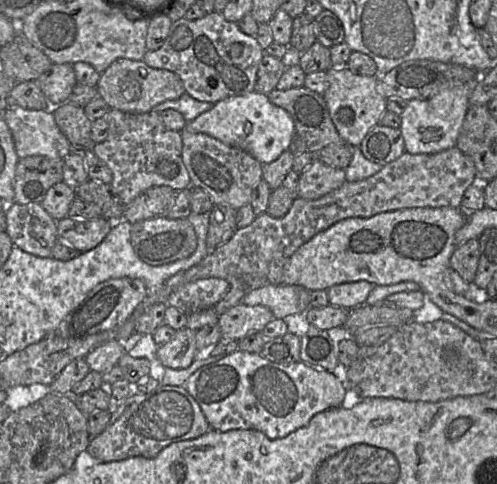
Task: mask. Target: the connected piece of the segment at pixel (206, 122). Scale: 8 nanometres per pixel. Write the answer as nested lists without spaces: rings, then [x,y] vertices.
[[[253,91],[216,102],[210,110],[188,122],[184,130],[207,134],[246,151],[261,164],[268,164],[289,149],[294,123],[286,110],[270,102],[267,94]]]

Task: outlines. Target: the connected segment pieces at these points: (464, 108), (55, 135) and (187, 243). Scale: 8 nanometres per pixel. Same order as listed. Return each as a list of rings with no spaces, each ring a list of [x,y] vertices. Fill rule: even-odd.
[[[461,84],[444,89],[426,99],[412,99],[400,115],[400,131],[405,151],[410,154],[433,154],[456,146],[464,118],[469,110],[472,85]]]
[[[8,106],[2,112],[20,159],[28,156],[64,159],[73,151],[56,124],[52,108],[28,110]]]
[[[155,217],[132,224],[131,245],[136,255],[145,263],[160,266],[190,256],[197,248],[197,236],[189,220]]]

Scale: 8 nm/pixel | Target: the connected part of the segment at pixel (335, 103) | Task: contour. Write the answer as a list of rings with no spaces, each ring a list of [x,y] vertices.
[[[330,67],[327,71],[328,88],[323,94],[330,117],[343,141],[359,147],[367,133],[379,125],[387,111],[386,98],[379,89],[379,79],[375,76],[354,74],[348,67]]]

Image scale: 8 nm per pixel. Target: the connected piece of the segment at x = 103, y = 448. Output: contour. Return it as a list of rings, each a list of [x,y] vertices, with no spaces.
[[[159,385],[150,392],[122,400],[111,413],[106,429],[91,437],[86,449],[91,456],[103,462],[129,457],[153,458],[168,445],[198,438],[211,429],[199,404],[182,386]]]

